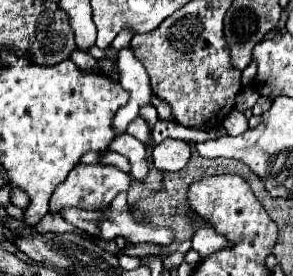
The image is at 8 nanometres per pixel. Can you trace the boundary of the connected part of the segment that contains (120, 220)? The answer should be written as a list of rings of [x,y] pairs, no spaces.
[[[120,193],[112,205],[104,211],[80,211],[80,209],[64,209],[62,217],[72,225],[80,227],[88,235],[98,239],[110,241],[116,237],[132,239],[132,243],[160,243],[168,245],[172,241],[170,229],[152,229],[152,227],[138,227],[132,219],[132,213],[126,209],[126,193]]]

